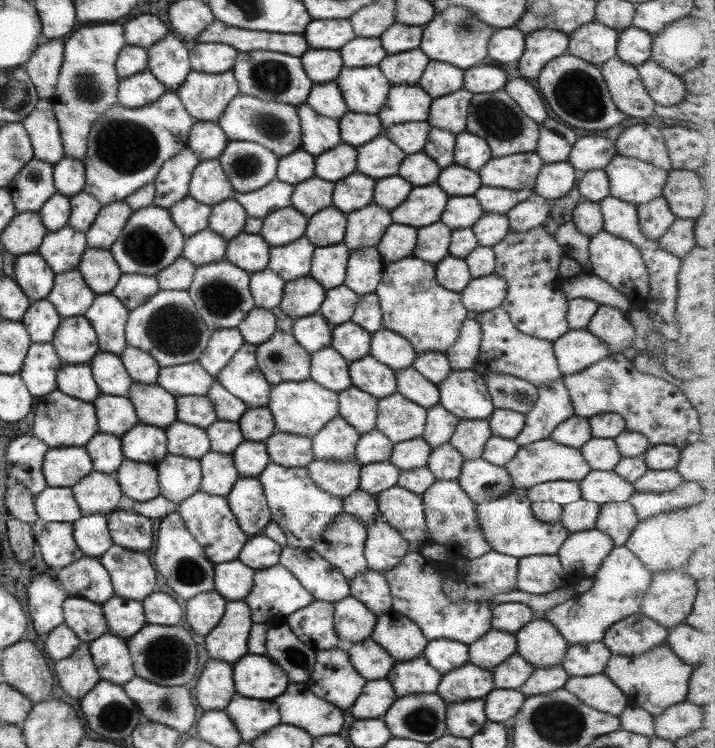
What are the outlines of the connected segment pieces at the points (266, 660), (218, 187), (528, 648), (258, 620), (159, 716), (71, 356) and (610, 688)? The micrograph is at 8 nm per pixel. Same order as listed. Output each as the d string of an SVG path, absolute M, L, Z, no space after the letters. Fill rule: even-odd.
M245 654L241 656L237 662L233 664L233 682L235 693L245 698L253 698L255 700L273 700L275 696L285 692L285 686L289 682L285 671L277 666L269 657Z
M217 159L198 161L188 186L188 196L212 207L231 197L233 187L226 180Z
M533 618L513 634L516 653L533 668L559 666L569 647L565 638L545 618Z
M277 563L266 569L254 570L252 587L244 598L250 608L250 619L253 624L275 624L285 620L295 610L305 608L314 598L284 566Z
M134 676L122 687L141 716L151 722L167 725L179 732L187 732L191 728L195 708L187 685L159 686Z
M84 316L62 318L50 343L61 362L71 365L89 364L99 351L96 334Z
M603 673L569 677L563 689L575 695L583 704L616 717L628 706L625 694Z

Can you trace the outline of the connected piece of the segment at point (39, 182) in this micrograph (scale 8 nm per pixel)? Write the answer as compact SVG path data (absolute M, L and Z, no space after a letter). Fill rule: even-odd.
M35 158L26 162L5 189L17 213L34 212L56 193L52 182L52 164Z

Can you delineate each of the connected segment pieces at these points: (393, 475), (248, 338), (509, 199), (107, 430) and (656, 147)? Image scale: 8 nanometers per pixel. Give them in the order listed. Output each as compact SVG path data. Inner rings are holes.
M389 460L360 465L358 489L375 496L395 486L399 473L400 470L389 463Z
M253 307L236 326L245 343L259 345L276 332L275 316L264 308Z
M481 185L473 196L484 213L505 214L517 203L531 196L532 190L509 190Z
M100 393L92 406L97 418L98 433L121 439L127 430L139 422L131 402L125 397Z
M631 126L619 134L614 143L617 155L636 158L647 162L659 170L670 171L670 158L660 130L653 126Z

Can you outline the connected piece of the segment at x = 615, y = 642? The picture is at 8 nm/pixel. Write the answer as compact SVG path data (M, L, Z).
M641 612L614 622L603 635L602 643L611 655L633 656L648 651L665 640L665 627Z

